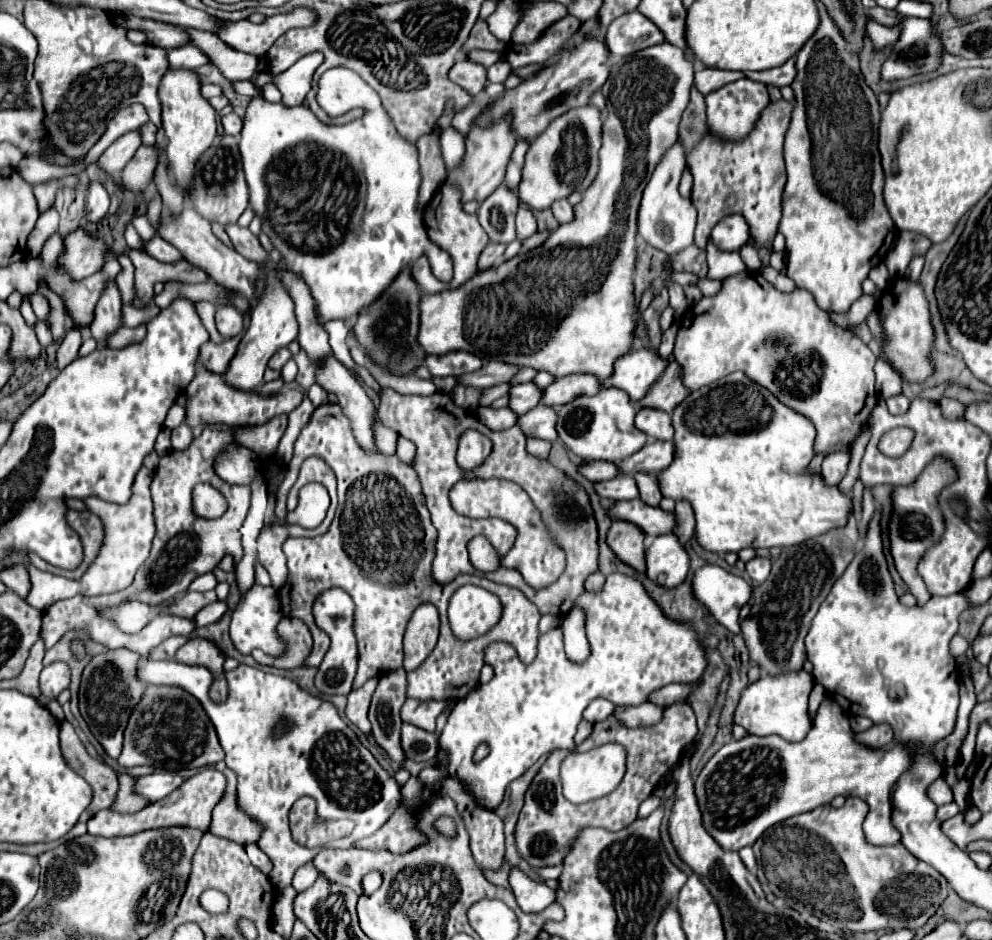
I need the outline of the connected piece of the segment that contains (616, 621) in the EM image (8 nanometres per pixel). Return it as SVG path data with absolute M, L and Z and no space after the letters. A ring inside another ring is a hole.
M614 572L606 578L600 594L584 592L578 598L576 606L582 606L588 614L586 632L590 642L590 658L586 662L578 664L566 658L558 628L540 636L538 656L529 666L518 660L510 644L490 644L490 648L486 648L486 662L494 666L494 678L486 684L478 685L464 699L457 701L450 712L450 730L442 730L440 746L450 756L450 774L456 774L476 796L476 800L480 800L480 804L488 810L498 808L506 786L522 776L540 756L556 748L572 748L576 722L580 722L584 708L594 698L606 698L616 706L638 706L648 702L648 696L666 684L696 682L708 666L706 650L696 628L690 622L680 622L666 616L660 604L646 592L644 584L638 578ZM480 744L486 744L490 752L480 762L474 762L472 756Z

